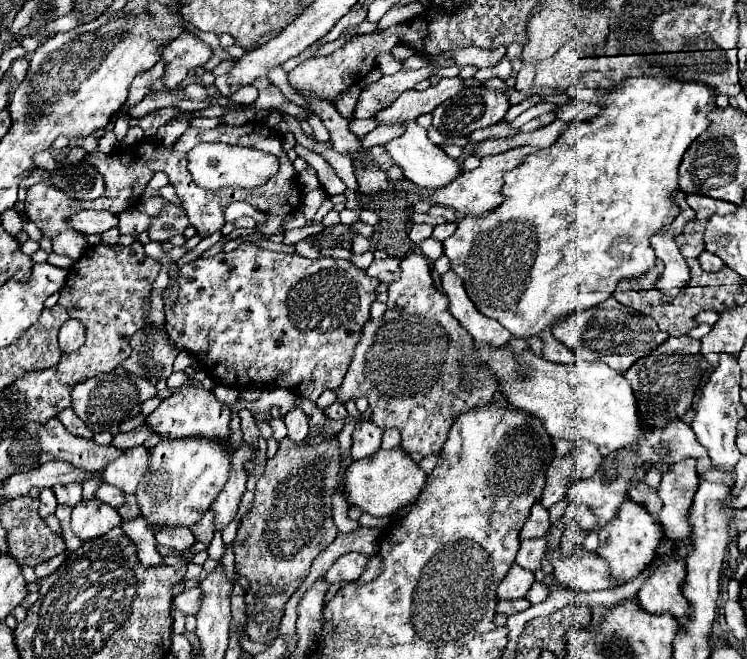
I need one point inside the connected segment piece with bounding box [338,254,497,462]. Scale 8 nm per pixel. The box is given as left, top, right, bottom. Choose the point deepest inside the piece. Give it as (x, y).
(406, 365)

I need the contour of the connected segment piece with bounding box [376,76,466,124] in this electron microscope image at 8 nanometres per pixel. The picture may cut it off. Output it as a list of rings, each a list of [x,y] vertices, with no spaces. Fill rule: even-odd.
[[[456,76],[456,78],[442,78],[436,86],[430,86],[424,92],[408,90],[404,92],[398,100],[394,100],[384,112],[378,112],[378,120],[388,124],[396,120],[416,120],[420,114],[432,112],[436,106],[446,102],[448,98],[456,96],[466,88],[466,82]]]

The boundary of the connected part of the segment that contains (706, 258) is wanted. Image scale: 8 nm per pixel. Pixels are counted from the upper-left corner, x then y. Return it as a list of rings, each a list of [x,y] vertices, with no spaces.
[[[702,252],[700,254],[700,258],[698,258],[700,262],[702,262],[702,268],[706,268],[706,270],[718,270],[720,266],[724,266],[720,260],[720,256],[716,258],[716,254],[712,254],[712,252]]]

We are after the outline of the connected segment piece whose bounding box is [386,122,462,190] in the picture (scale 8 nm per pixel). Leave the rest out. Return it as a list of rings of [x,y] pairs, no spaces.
[[[408,122],[408,128],[406,128],[404,136],[392,140],[386,146],[386,150],[392,156],[392,160],[404,170],[404,176],[408,180],[412,180],[414,184],[418,184],[422,188],[428,188],[428,190],[438,190],[438,188],[448,186],[462,172],[460,162],[452,160],[440,146],[432,144],[430,138],[428,138],[428,134],[426,134],[426,128],[418,126],[416,122]]]

